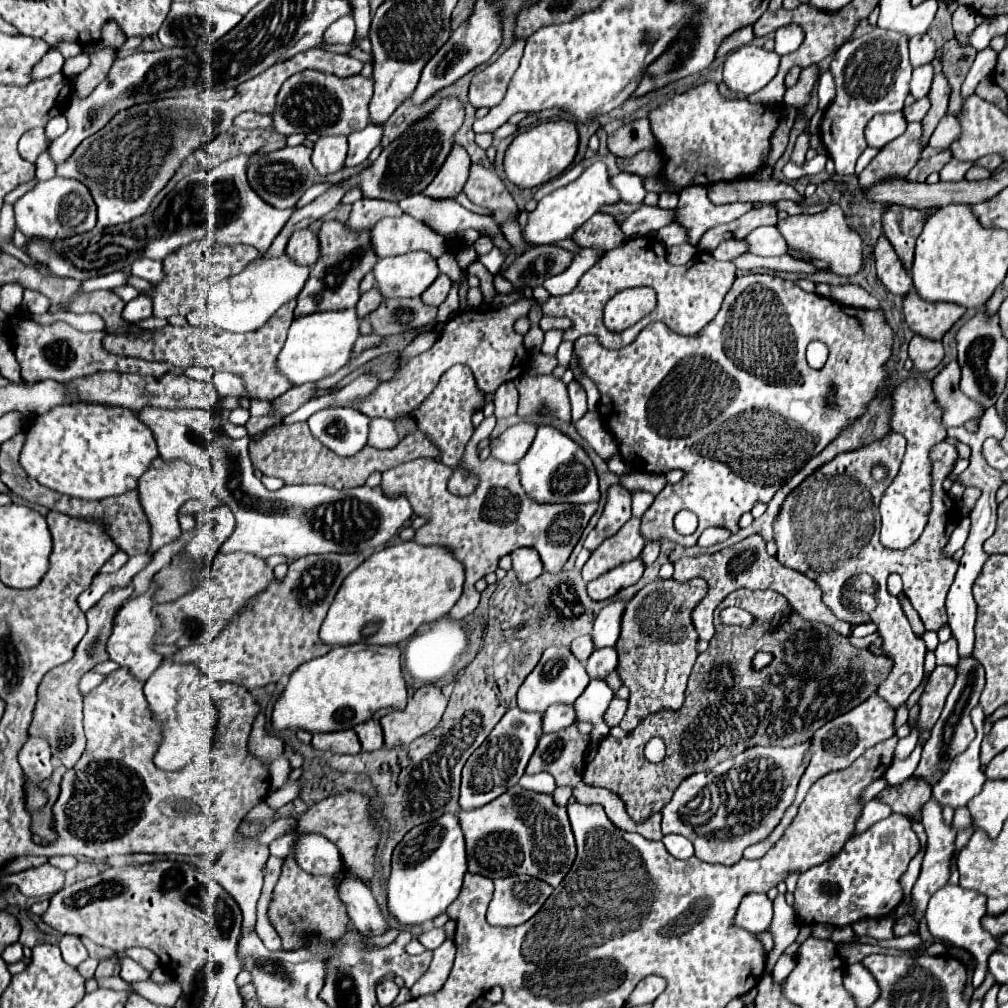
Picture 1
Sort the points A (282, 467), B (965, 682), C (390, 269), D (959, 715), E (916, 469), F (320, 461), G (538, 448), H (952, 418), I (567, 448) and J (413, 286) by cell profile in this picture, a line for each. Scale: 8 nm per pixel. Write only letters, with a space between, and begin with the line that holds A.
A F
B D
C J
E
G I
H

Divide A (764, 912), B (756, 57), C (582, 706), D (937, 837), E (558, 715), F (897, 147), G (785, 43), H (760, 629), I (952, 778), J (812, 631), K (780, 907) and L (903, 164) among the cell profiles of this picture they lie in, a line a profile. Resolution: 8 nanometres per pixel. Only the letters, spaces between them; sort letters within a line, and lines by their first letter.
A
B
C
D
E
F L
G
H J
I
K

